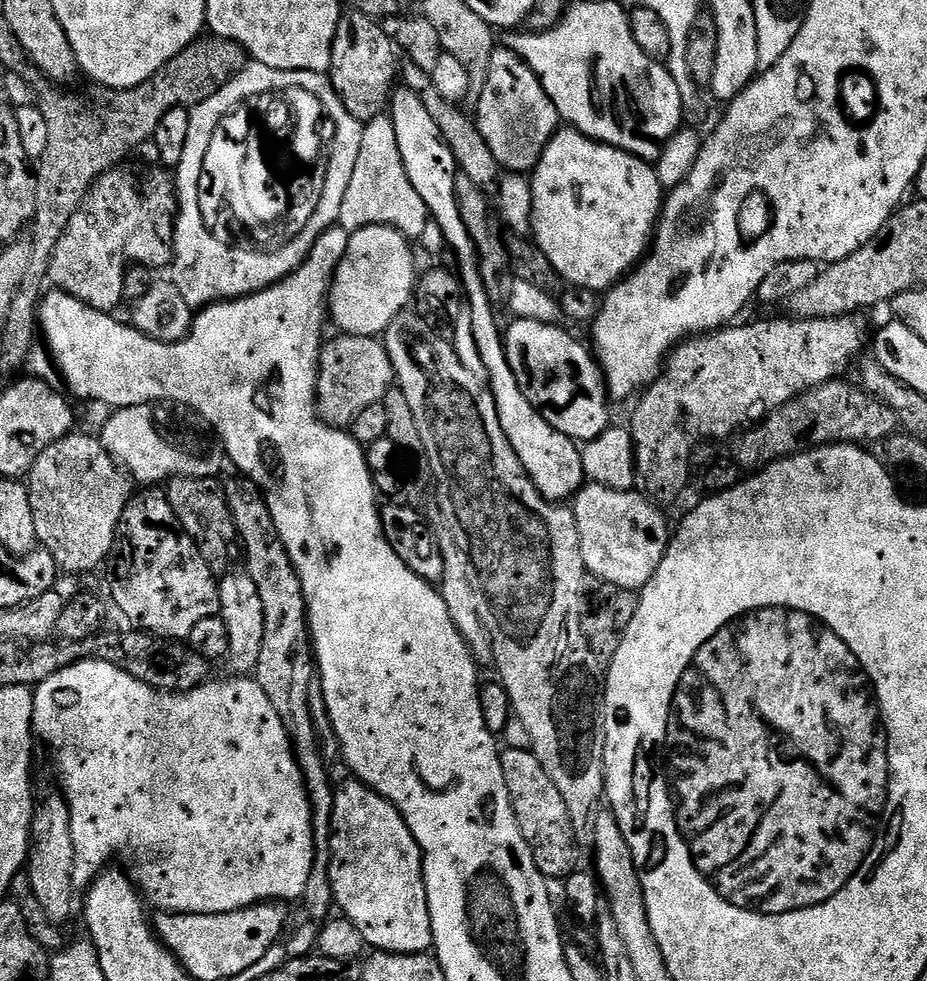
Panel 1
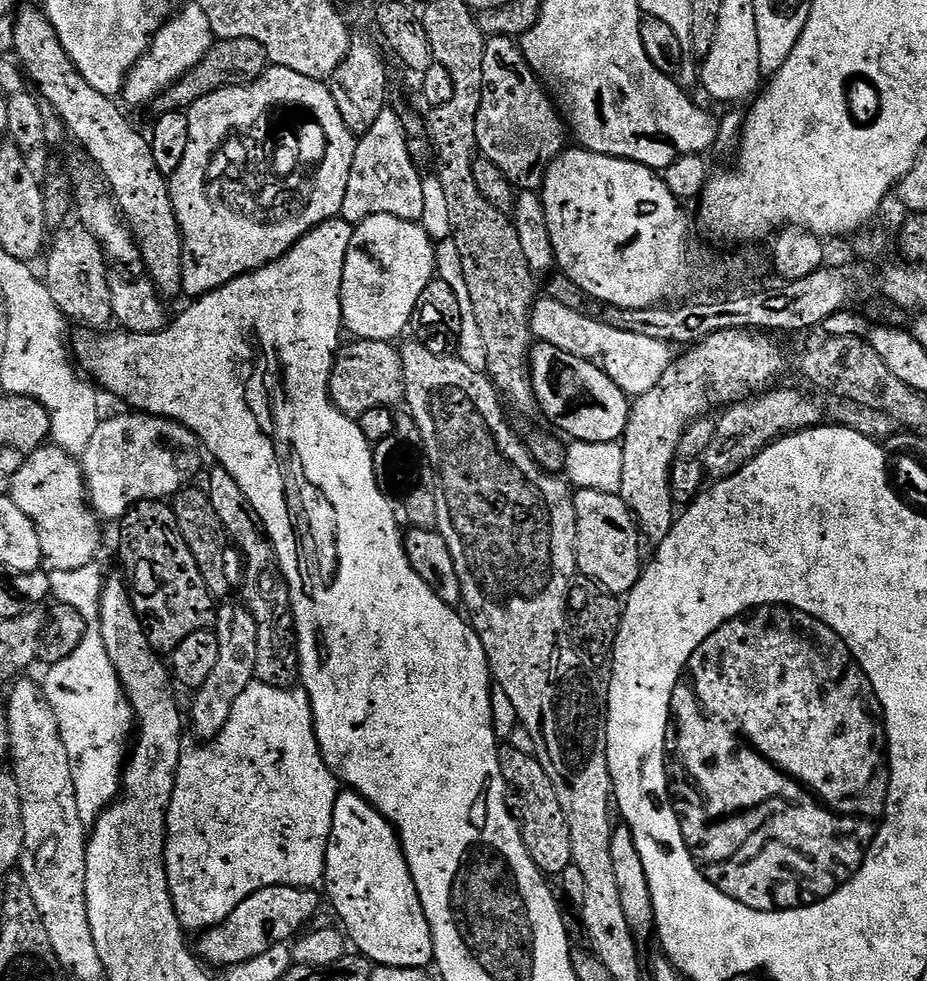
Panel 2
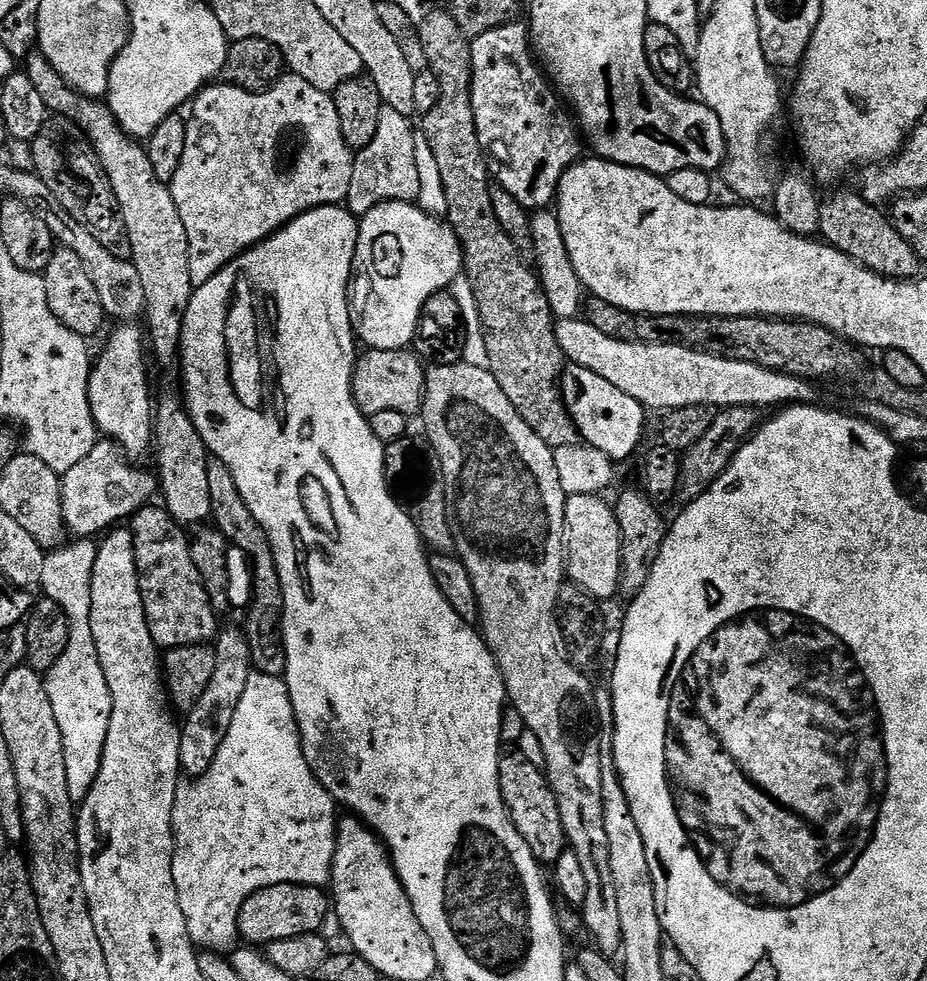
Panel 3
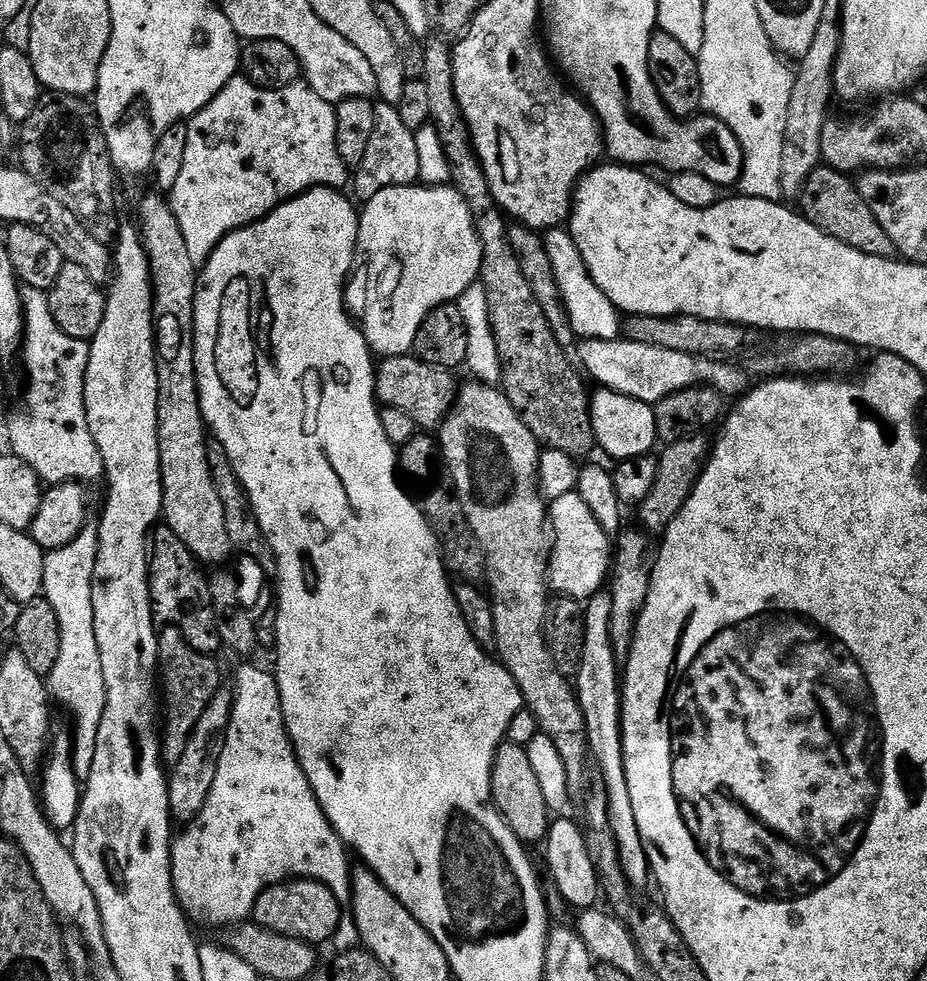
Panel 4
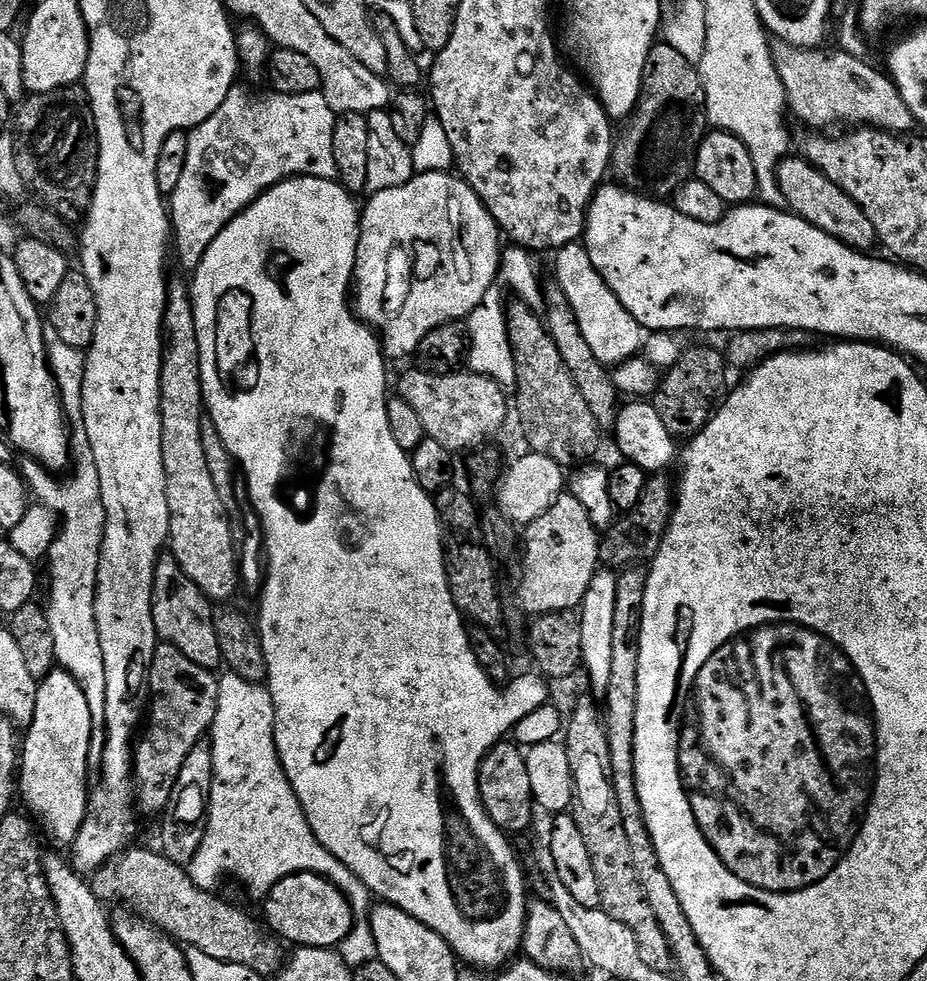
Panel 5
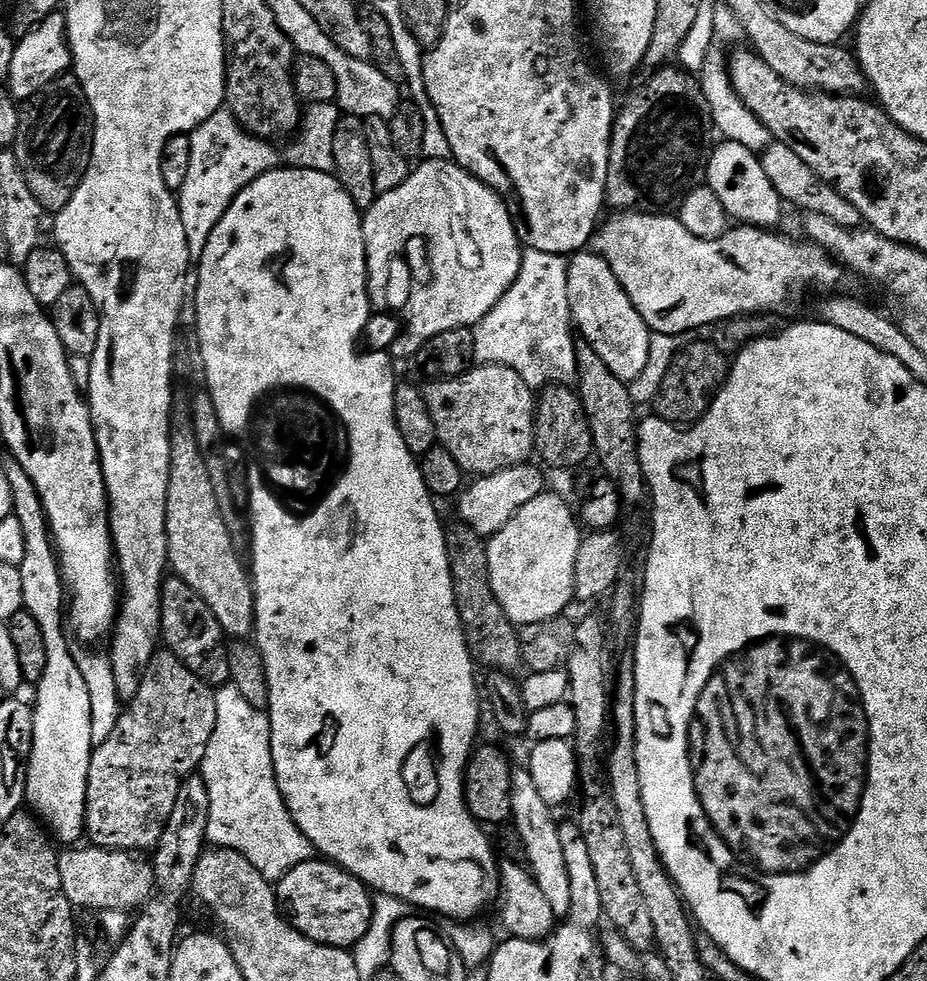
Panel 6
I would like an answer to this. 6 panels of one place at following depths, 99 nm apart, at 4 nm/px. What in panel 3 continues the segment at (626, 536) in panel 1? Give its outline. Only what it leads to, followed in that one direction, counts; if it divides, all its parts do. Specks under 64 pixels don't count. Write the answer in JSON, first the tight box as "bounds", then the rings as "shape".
{"bounds":[566,494,620,602],"shape":[[[578,494],[569,496],[566,502],[566,576],[581,592],[593,596],[597,602],[605,602],[620,591],[620,527],[616,521],[616,509],[599,495]]]}

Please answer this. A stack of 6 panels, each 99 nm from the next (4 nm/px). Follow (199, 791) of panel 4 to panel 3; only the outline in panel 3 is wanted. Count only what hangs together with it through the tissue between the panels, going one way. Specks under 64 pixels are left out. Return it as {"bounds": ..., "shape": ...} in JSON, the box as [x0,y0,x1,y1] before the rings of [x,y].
{"bounds":[180,627,254,778],"shape":[[[221,627],[216,633],[214,647],[214,678],[210,678],[199,702],[183,717],[180,729],[180,770],[188,778],[206,774],[214,758],[218,758],[218,750],[222,742],[226,742],[226,734],[230,734],[230,722],[234,722],[238,702],[242,702],[246,682],[250,682],[254,671],[250,642],[243,627]]]}

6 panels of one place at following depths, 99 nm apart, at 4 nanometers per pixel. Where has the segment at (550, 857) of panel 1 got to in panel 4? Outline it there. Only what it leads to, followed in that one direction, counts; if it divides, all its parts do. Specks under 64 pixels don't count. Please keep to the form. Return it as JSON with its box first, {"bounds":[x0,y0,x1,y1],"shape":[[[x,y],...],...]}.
{"bounds":[492,742,550,845],"shape":[[[505,742],[497,748],[492,759],[492,803],[512,833],[525,845],[539,845],[547,837],[550,813],[538,778],[530,767],[527,747]]]}

